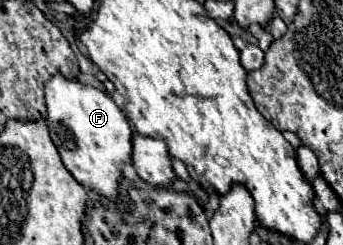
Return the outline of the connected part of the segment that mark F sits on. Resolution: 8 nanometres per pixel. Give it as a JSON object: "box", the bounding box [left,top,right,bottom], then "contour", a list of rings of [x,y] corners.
{"box":[46,75,132,199],"contour":[[[54,75],[46,83],[46,125],[66,169],[78,183],[94,189],[106,199],[118,197],[122,165],[132,163],[132,127],[122,109],[104,91],[84,85],[78,79]]]}

